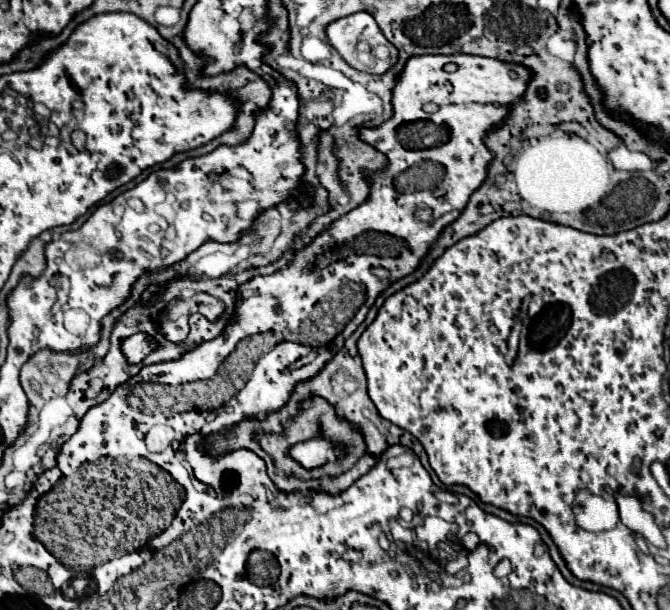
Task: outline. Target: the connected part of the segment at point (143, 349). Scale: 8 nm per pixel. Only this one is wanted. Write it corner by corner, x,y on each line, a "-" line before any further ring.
143,332
133,334
131,338
127,338
127,340
123,342
123,354
127,356
127,360
129,360
131,364
139,364
153,348
157,348
155,340
153,340
151,336
143,334

